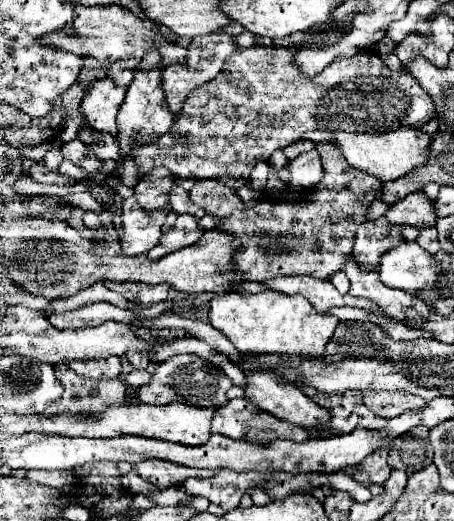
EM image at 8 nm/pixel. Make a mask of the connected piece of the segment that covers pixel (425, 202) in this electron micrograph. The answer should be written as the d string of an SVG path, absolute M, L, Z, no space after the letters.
M423 191L409 193L405 199L389 205L385 219L397 225L435 225L435 213L431 213L433 201Z

